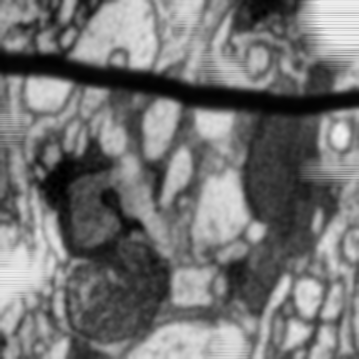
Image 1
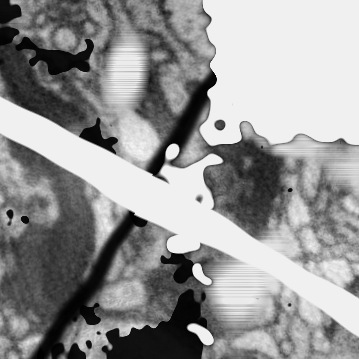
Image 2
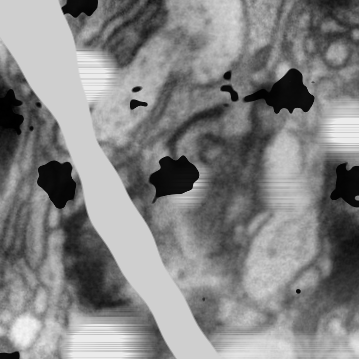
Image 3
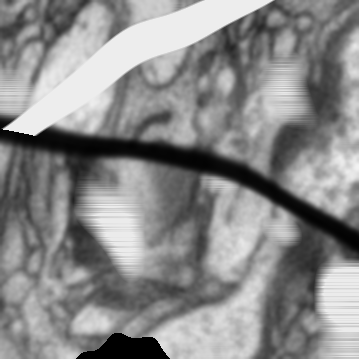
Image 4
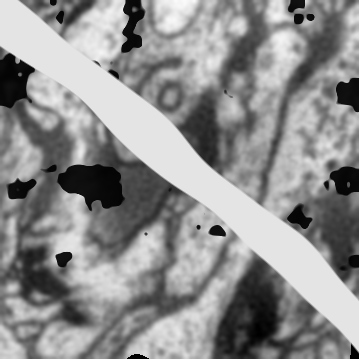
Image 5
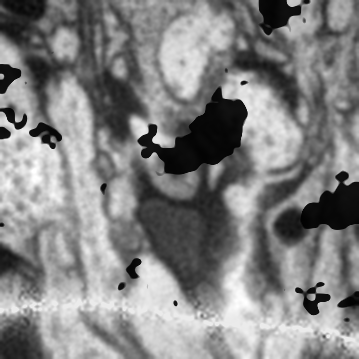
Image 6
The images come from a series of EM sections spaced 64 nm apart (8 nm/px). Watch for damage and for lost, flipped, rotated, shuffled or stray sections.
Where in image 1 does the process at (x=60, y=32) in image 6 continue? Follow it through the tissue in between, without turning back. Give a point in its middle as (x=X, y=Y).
(x=259, y=59)

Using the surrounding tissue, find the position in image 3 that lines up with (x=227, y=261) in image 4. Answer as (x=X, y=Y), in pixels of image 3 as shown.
(x=265, y=290)

